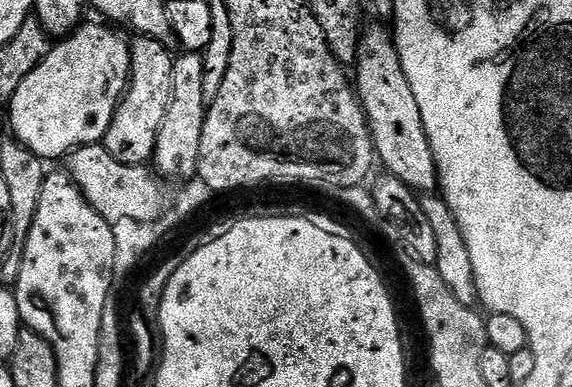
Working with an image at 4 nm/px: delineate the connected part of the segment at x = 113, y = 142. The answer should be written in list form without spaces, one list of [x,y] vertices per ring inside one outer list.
[[[137,37],[132,47],[132,77],[120,104],[114,112],[114,120],[106,132],[103,145],[114,160],[131,166],[152,162],[152,153],[158,144],[158,132],[162,120],[166,120],[166,108],[172,99],[172,64],[174,54],[163,42],[153,38]]]

